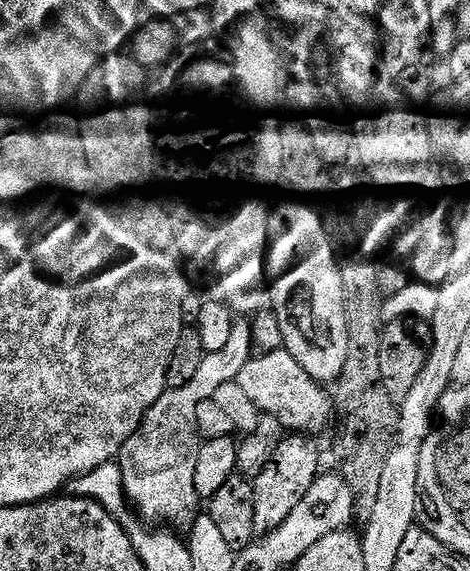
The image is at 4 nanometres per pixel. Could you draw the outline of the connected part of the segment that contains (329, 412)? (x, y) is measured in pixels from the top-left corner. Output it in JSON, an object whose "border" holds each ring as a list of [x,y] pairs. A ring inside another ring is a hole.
{"border":[[[276,347],[272,353],[263,353],[252,356],[249,363],[245,363],[245,367],[241,367],[238,378],[241,391],[255,404],[256,410],[260,413],[267,413],[273,419],[277,419],[287,431],[315,431],[311,429],[319,429],[327,420],[333,417],[333,401],[320,382],[313,380],[308,373],[304,372],[297,361],[293,359],[293,355],[289,355],[286,349]]]}

